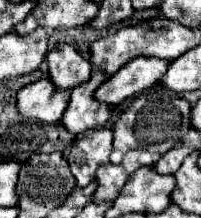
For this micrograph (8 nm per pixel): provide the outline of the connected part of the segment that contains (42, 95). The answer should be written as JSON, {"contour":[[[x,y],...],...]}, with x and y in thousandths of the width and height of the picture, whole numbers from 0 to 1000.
{"contour":[[[244,362],[144,381],[85,427],[85,509],[154,555],[284,564],[333,472],[343,427],[274,408]]]}

